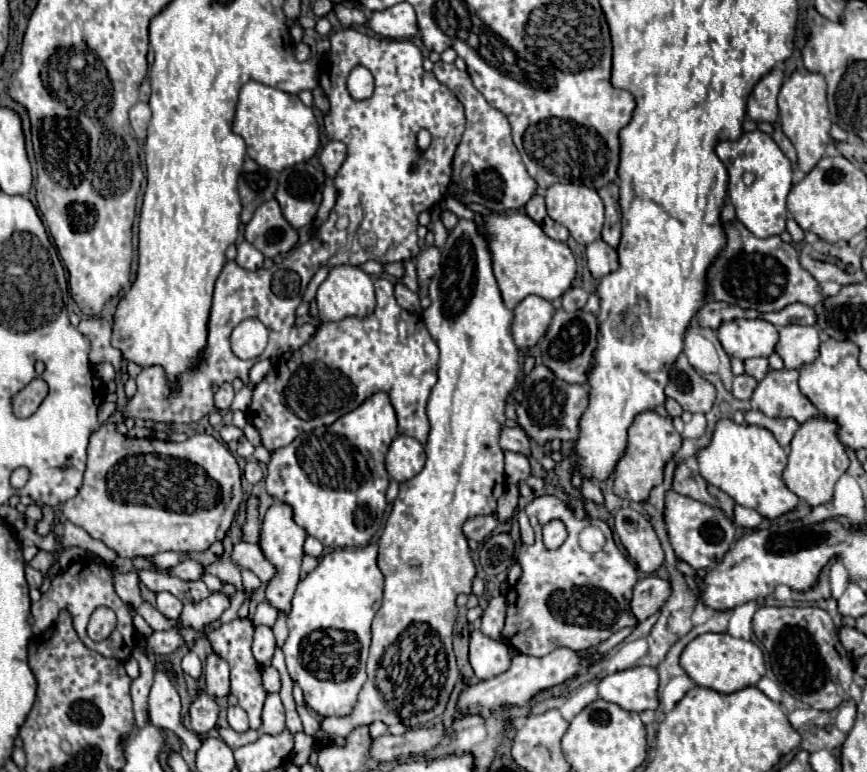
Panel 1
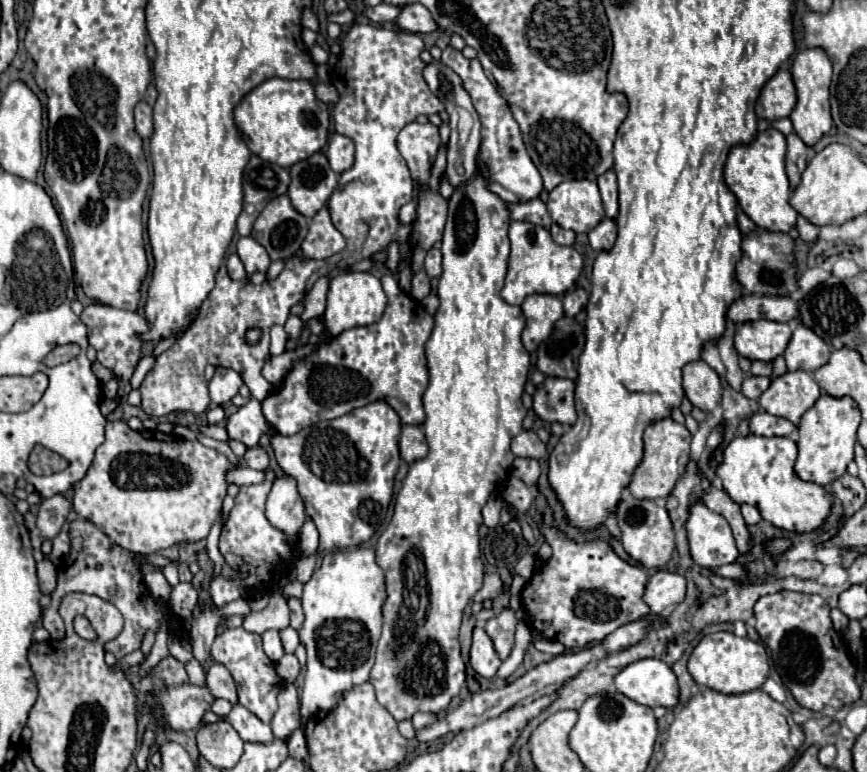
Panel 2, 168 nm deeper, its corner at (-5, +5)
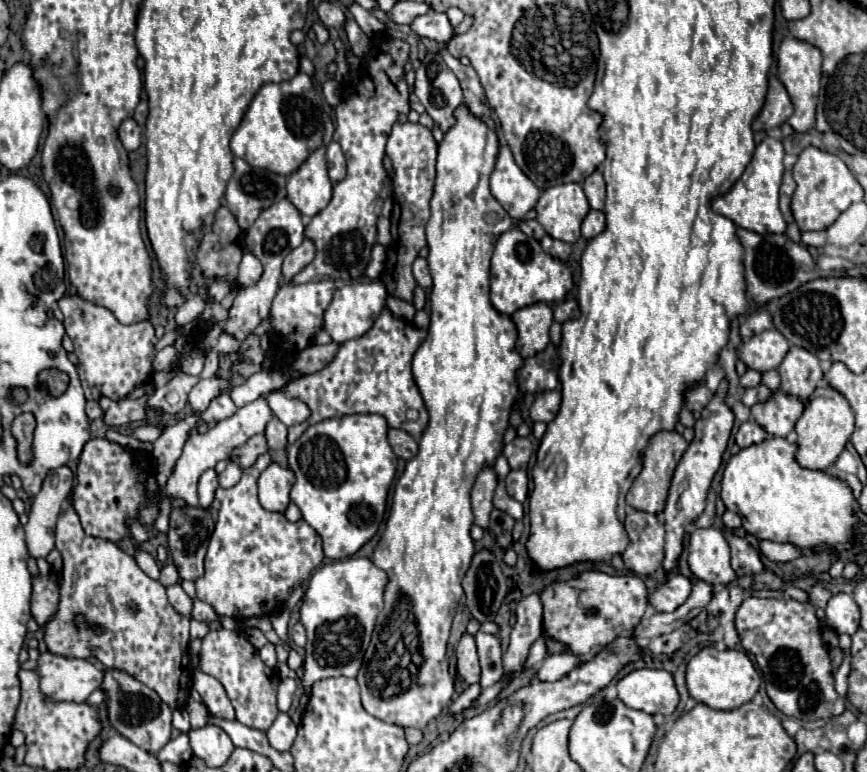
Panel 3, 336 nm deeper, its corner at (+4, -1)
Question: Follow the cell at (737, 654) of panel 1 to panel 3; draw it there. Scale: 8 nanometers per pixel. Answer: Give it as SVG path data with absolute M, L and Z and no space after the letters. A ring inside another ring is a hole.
M704 647L696 657L690 659L686 671L686 683L692 699L712 709L728 711L752 701L752 697L760 687L760 675L744 651L736 649L718 651L716 647Z

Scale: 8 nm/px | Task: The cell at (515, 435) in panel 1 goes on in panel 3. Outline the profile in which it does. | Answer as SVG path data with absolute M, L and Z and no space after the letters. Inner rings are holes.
M516 437L512 443L508 443L502 451L510 463L512 469L524 469L530 461L530 455L532 455L532 445L528 439L522 439L522 437Z

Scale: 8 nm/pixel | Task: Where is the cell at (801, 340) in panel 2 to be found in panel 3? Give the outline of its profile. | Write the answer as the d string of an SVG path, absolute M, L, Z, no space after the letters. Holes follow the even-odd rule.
M790 347L788 355L778 367L778 373L782 377L784 393L800 397L802 401L822 383L820 359L800 347Z

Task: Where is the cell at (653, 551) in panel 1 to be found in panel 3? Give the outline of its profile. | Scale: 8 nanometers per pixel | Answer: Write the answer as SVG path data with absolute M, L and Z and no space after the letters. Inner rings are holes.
M628 511L626 533L630 537L628 549L622 553L626 569L634 575L652 575L664 559L664 525L656 515L646 511Z

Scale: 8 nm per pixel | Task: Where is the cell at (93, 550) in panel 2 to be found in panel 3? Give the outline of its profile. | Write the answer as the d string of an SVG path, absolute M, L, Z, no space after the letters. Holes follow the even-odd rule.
M68 505L56 525L56 549L64 559L62 585L60 585L60 605L56 617L44 627L46 645L52 653L64 657L88 659L94 655L104 667L120 669L148 685L158 693L158 697L172 709L182 709L188 701L188 687L192 683L192 663L188 653L188 617L176 613L166 597L166 587L160 581L150 579L134 561L132 555L124 553L116 543L104 541L100 537L90 537L84 533L78 513ZM76 617L84 617L90 627L76 625Z

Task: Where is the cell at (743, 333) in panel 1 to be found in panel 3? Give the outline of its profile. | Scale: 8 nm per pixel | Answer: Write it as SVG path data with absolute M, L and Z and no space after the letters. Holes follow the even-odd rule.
M768 329L760 335L754 335L748 343L740 347L740 359L746 363L748 369L766 373L770 369L778 369L788 349L790 345L786 337L776 329Z

